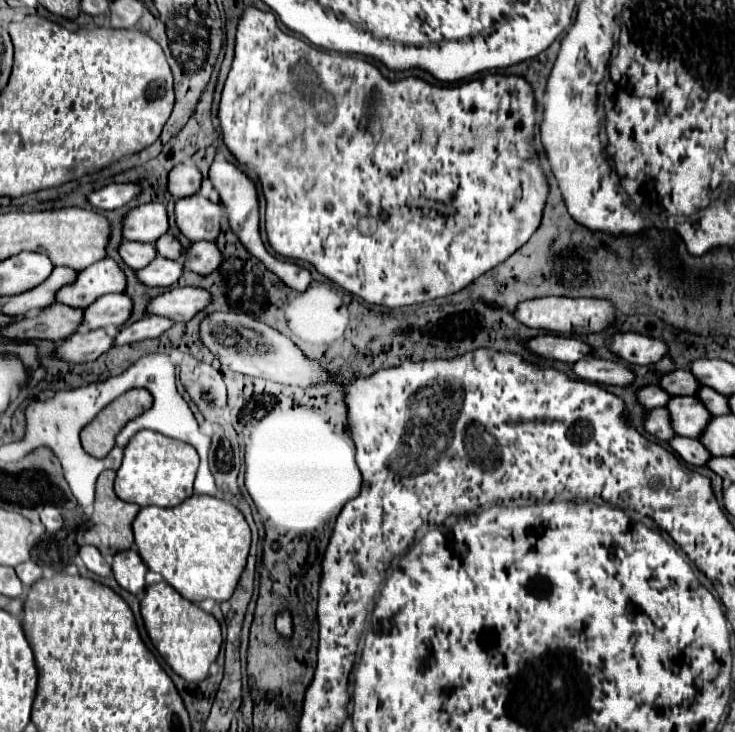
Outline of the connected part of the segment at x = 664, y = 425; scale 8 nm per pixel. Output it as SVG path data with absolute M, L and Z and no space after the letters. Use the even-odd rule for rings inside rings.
M666 408L650 410L650 416L646 418L644 428L658 440L672 440L676 436L676 432L670 426L670 414Z

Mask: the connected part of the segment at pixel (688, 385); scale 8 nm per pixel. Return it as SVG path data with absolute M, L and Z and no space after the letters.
M676 370L670 374L664 374L660 380L660 386L670 396L696 396L696 386L700 386L698 378L690 370Z

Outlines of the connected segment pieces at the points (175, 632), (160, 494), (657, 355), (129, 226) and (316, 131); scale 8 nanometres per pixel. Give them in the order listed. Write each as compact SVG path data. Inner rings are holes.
M166 582L148 586L140 606L148 636L160 656L168 662L168 666L188 682L204 680L208 676L210 664L218 658L222 646L222 632L218 620L196 604L192 604L190 600L182 598Z
M140 430L126 446L124 460L116 472L116 494L124 502L138 506L174 508L194 494L194 478L200 458L194 446L162 436L160 432Z
M614 334L610 350L628 364L654 364L668 354L666 342L642 334Z
M144 204L124 216L124 238L136 242L156 242L170 228L166 206Z
M248 8L238 24L236 56L232 62L232 70L226 78L226 86L222 90L218 116L222 126L222 138L228 150L236 156L240 164L254 166L264 184L266 232L272 248L286 258L314 264L322 276L330 278L344 290L364 298L370 304L384 304L388 308L396 308L454 294L464 286L468 286L478 276L482 276L484 272L504 262L510 254L514 254L516 248L528 242L528 238L536 232L542 220L548 184L542 176L538 158L530 152L530 140L534 132L534 92L522 76L482 74L470 82L452 88L430 86L428 82L414 76L395 81L386 80L378 72L378 68L368 60L362 60L358 56L314 50L314 46L306 44L304 40L284 34L272 12ZM276 102L284 102L286 106L284 116L280 114L278 122L276 122Z

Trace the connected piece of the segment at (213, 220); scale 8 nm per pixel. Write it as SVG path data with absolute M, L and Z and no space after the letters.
M200 194L176 200L176 224L184 236L196 240L216 240L222 230L222 210Z

